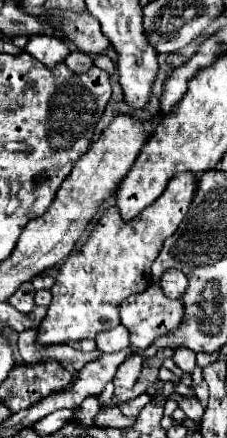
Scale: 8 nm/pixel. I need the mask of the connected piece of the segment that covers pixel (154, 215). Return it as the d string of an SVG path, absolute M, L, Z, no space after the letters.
M177 175L177 179L169 181L161 199L145 207L141 215L129 223L121 221L115 207L105 211L81 251L61 265L55 285L51 287L53 301L37 329L37 347L95 339L101 331L113 329L121 323L119 305L129 295L141 293L151 285L151 265L159 255L161 243L171 237L183 221L193 199L193 187L197 187L193 175Z

